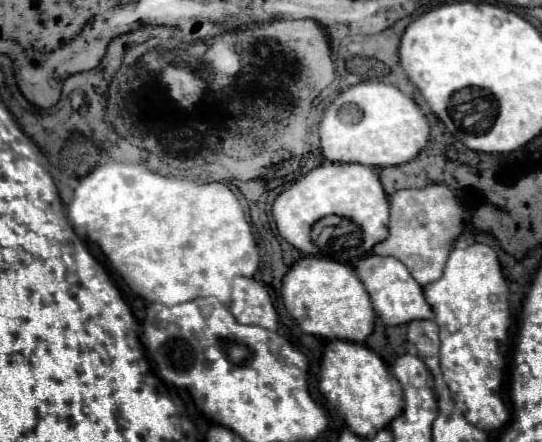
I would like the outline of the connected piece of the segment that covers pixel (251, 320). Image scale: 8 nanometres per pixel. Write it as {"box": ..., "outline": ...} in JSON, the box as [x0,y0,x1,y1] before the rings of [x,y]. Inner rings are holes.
{"box":[228,278,278,330],"outline":[[[234,278],[228,308],[240,324],[256,324],[266,330],[278,328],[278,316],[264,284],[254,278]]]}

